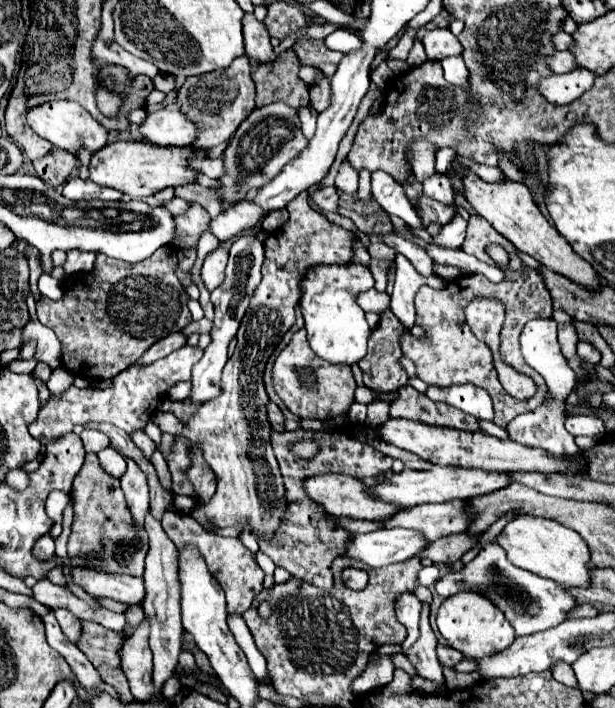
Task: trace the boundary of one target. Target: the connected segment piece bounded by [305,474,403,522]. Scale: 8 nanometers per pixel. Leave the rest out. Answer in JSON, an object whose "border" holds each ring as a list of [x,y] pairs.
{"border":[[[323,474],[323,476],[313,476],[305,480],[305,490],[309,496],[313,496],[315,502],[319,502],[331,516],[349,516],[349,518],[363,518],[363,520],[373,520],[381,522],[385,516],[395,516],[403,508],[391,508],[391,504],[385,504],[383,500],[373,500],[369,492],[365,492],[365,484],[353,476],[345,474]]]}

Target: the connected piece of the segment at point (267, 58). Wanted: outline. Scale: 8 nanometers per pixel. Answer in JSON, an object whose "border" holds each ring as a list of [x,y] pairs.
{"border":[[[253,14],[243,16],[243,40],[245,40],[245,54],[253,64],[271,64],[277,54],[269,44],[269,34],[263,22],[257,22]]]}

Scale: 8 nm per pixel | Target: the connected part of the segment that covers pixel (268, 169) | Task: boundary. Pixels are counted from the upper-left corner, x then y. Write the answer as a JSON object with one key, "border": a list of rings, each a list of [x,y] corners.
{"border":[[[273,102],[255,108],[249,114],[249,118],[245,118],[243,124],[237,128],[231,144],[225,150],[223,162],[227,174],[221,178],[223,186],[219,188],[219,194],[225,198],[223,208],[229,208],[229,204],[243,200],[249,188],[261,188],[265,182],[277,176],[281,168],[289,160],[293,160],[303,148],[305,148],[305,136],[301,132],[299,112],[295,108],[291,108],[285,102]]]}

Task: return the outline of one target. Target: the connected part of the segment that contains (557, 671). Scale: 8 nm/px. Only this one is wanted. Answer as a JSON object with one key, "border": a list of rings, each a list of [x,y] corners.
{"border":[[[559,662],[555,668],[553,668],[553,678],[569,688],[577,688],[577,678],[573,676],[573,668],[569,664],[563,664]]]}

